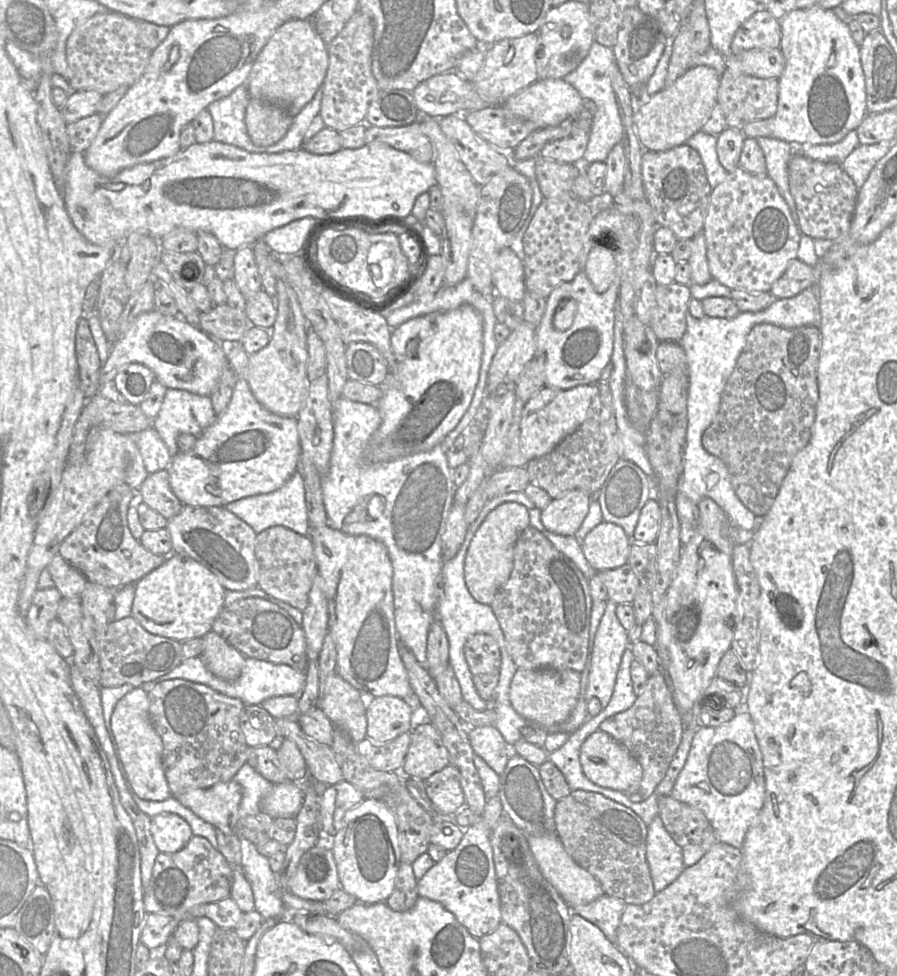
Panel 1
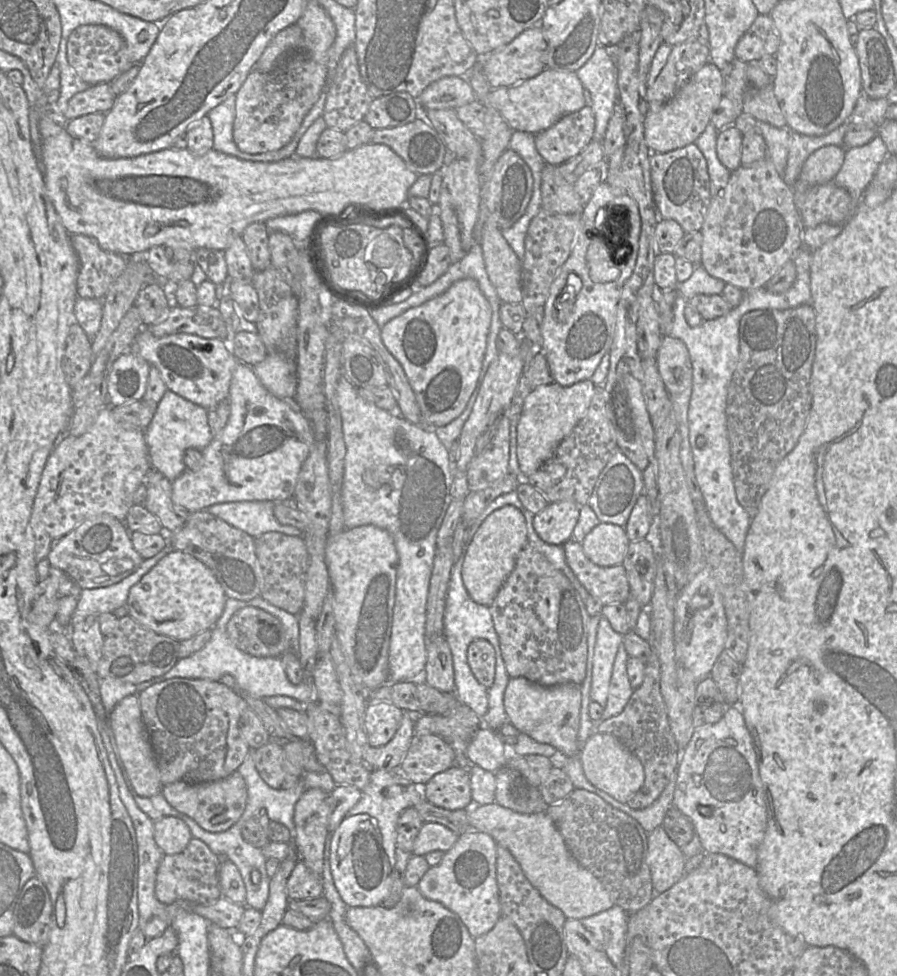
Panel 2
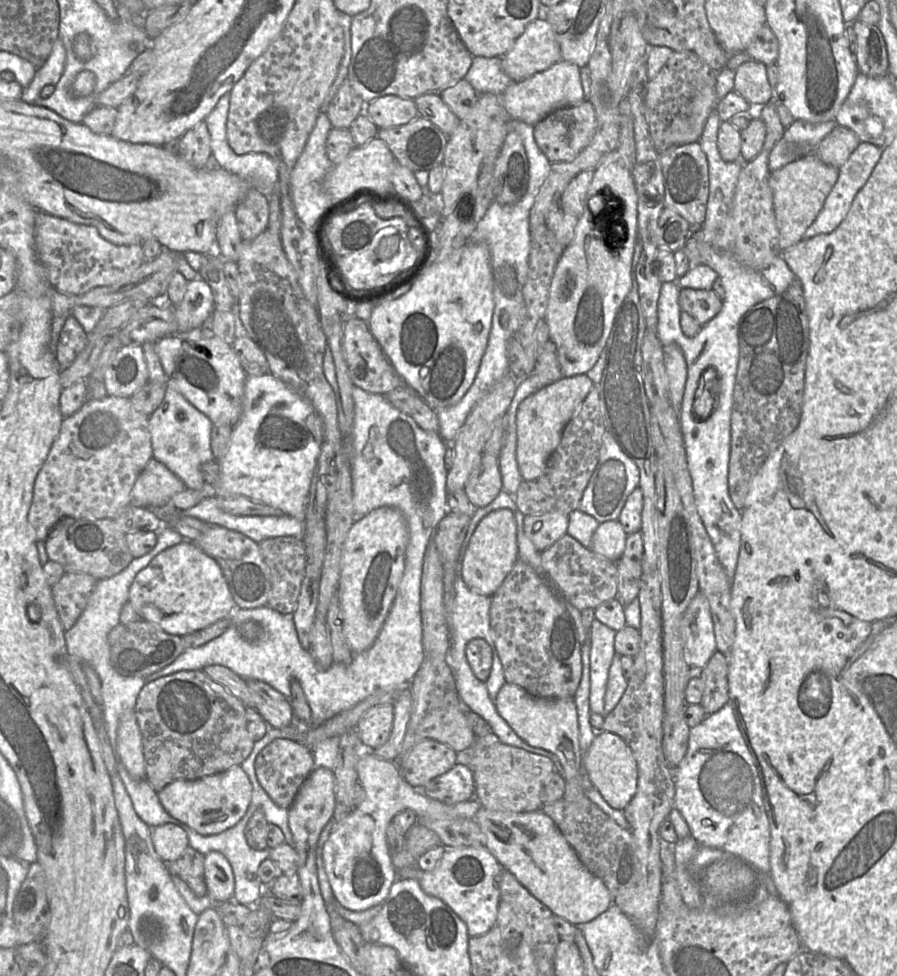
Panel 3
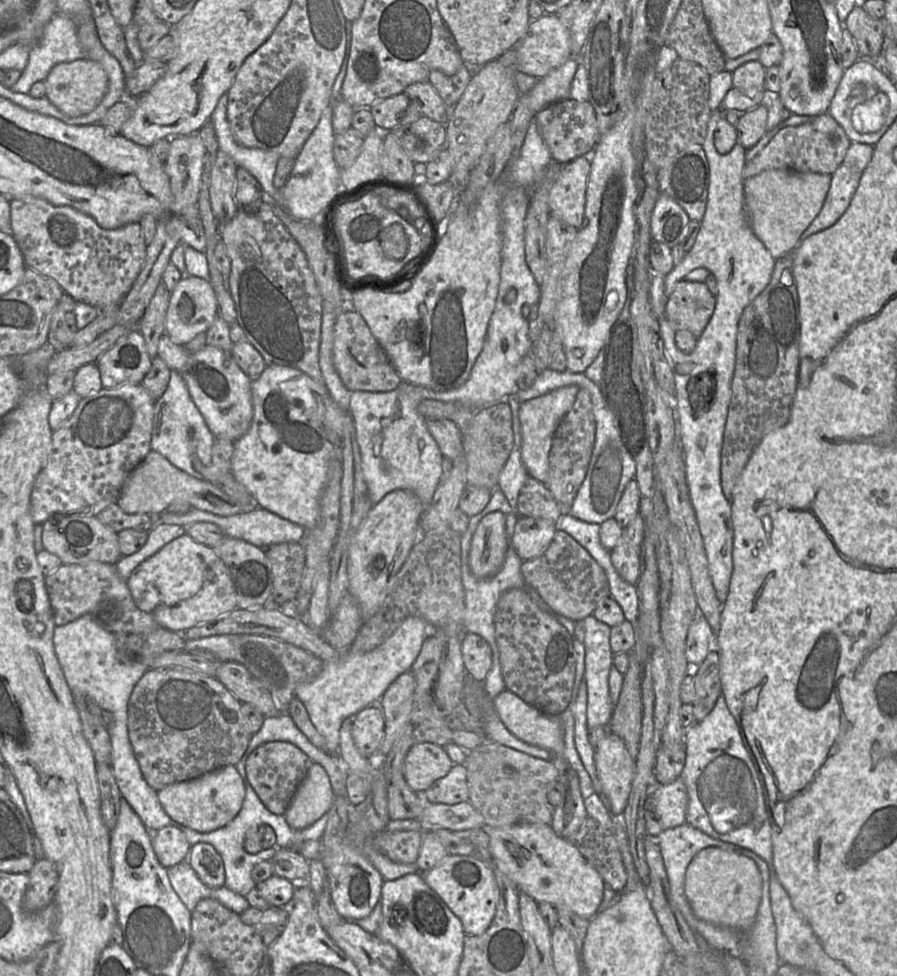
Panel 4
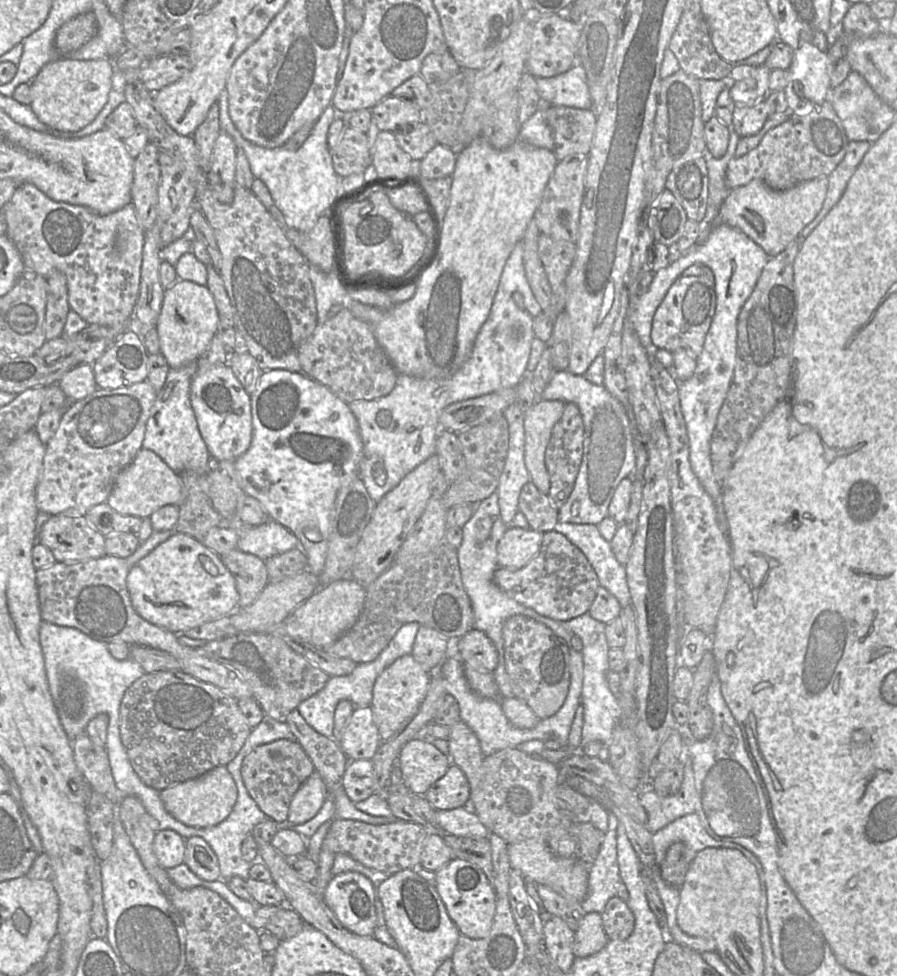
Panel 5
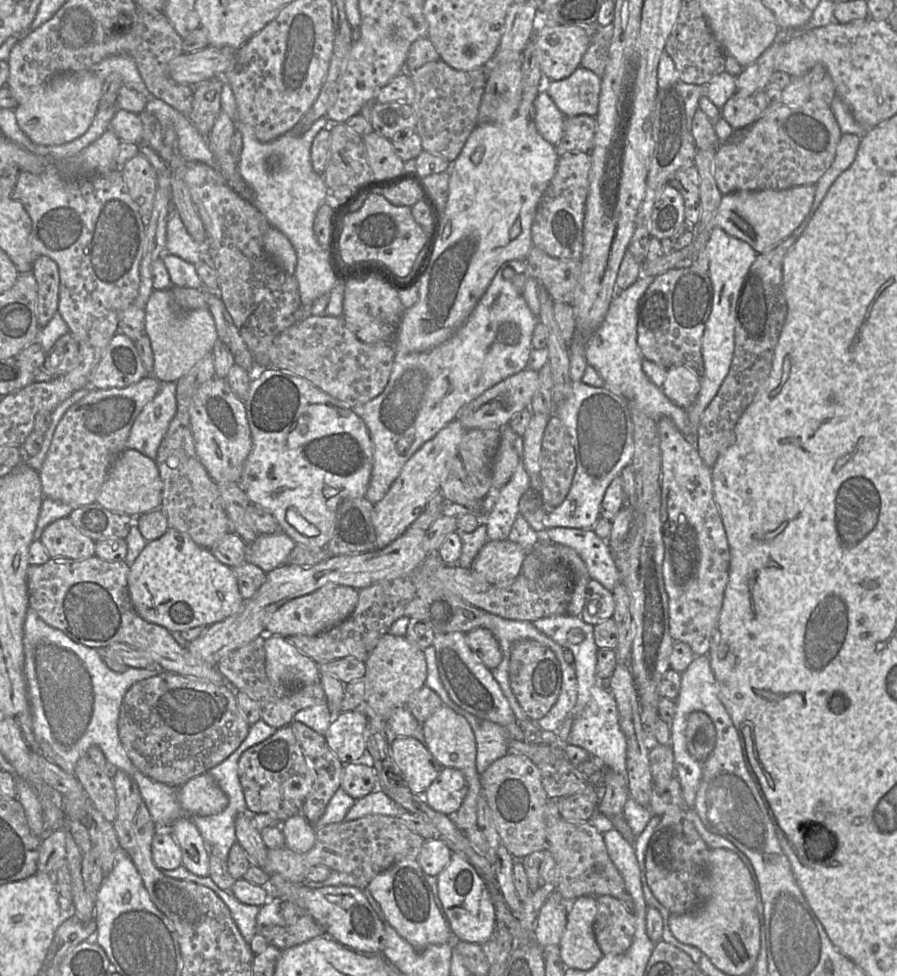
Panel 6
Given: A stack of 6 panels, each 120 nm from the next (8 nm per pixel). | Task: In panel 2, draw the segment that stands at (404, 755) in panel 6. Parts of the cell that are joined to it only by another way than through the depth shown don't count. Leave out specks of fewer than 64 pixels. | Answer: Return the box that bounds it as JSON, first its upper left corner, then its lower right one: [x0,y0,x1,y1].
[401,734,456,785]

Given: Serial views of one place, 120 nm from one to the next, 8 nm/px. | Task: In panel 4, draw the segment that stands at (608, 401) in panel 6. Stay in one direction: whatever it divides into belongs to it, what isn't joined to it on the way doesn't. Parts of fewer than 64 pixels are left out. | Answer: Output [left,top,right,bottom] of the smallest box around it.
[512,368,636,525]

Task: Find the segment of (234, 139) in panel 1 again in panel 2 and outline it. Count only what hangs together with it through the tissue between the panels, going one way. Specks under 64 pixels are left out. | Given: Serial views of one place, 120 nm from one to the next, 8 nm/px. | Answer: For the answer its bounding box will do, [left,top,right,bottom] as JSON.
[209,95,271,162]

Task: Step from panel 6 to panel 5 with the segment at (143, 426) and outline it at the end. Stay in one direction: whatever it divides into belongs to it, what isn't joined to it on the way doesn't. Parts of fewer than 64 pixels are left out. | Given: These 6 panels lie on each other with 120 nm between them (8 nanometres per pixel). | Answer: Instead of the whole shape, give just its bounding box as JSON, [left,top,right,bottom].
[143,359,211,474]

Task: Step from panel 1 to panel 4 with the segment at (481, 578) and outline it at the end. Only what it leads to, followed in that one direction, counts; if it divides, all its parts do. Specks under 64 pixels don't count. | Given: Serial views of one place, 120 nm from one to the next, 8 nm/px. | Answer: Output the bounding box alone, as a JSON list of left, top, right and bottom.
[468,511,508,578]

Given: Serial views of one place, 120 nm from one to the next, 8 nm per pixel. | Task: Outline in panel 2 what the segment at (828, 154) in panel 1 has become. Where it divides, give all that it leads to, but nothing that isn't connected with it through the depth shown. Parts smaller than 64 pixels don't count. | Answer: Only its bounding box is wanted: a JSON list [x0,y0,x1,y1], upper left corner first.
[782,122,848,187]

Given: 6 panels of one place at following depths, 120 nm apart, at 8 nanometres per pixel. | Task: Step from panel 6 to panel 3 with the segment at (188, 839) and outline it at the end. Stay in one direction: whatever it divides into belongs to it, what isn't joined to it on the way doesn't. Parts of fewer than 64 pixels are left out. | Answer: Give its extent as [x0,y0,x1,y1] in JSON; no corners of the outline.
[204,851,235,902]

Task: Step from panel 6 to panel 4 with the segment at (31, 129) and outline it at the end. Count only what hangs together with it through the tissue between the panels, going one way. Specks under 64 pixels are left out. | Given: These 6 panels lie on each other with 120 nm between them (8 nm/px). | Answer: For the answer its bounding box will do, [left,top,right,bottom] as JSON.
[44,58,109,117]

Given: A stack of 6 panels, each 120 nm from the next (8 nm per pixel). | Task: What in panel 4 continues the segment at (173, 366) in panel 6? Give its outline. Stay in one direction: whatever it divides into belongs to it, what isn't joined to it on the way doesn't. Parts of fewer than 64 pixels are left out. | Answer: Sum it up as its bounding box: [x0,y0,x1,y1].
[165,276,217,345]

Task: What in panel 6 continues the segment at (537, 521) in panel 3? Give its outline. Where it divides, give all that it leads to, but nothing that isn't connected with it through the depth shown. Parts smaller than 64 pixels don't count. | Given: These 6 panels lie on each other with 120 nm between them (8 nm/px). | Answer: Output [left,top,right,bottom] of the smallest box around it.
[470,539,527,583]

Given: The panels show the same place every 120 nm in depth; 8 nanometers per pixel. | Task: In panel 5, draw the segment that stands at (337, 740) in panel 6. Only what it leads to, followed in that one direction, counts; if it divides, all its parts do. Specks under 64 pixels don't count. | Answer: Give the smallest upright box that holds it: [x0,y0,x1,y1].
[339,706,381,760]

